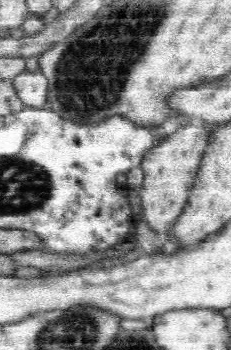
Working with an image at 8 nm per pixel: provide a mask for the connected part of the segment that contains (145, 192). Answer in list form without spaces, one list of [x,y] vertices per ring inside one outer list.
[[[188,123],[186,126],[177,128],[174,134],[162,138],[158,146],[145,155],[141,168],[144,172],[144,184],[139,190],[143,219],[158,235],[164,235],[174,230],[175,222],[183,214],[188,203],[194,180],[198,176],[198,169],[202,164],[207,140],[214,130],[215,124],[206,127],[196,127]]]

